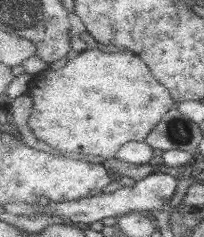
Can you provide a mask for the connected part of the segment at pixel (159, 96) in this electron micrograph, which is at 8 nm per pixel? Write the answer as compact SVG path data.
M97 48L71 55L66 65L58 71L50 69L36 75L29 83L27 94L34 101L28 125L38 140L69 156L82 153L104 159L114 158L126 143L146 142L175 102L171 92L156 81L150 67L138 55L108 53Z

